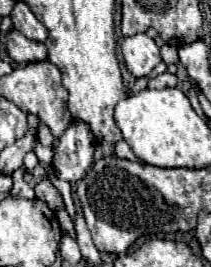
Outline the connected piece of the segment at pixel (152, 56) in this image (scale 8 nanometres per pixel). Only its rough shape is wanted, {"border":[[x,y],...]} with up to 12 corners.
{"border":[[145,33],[125,37],[127,71],[147,77],[161,63],[155,41]]}

